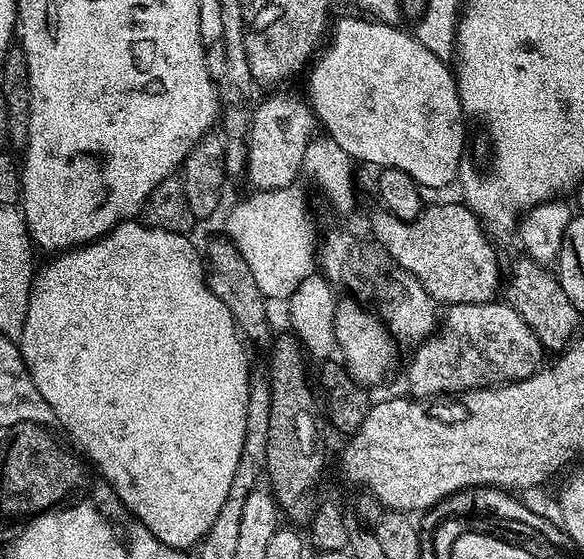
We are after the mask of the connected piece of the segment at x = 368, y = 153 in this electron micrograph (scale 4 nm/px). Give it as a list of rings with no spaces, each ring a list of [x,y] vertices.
[[[365,16],[361,17],[363,18],[341,18],[334,26],[332,23],[331,33],[327,38],[327,45],[320,51],[320,54],[322,53],[321,59],[319,59],[319,54],[316,61],[308,67],[308,70],[310,70],[309,97],[307,97],[307,102],[316,115],[316,121],[321,126],[325,125],[324,133],[328,137],[333,138],[335,144],[339,144],[339,148],[343,148],[343,152],[347,152],[350,158],[356,160],[358,163],[370,162],[371,165],[377,166],[376,168],[399,168],[399,172],[407,172],[407,176],[411,176],[417,181],[417,185],[426,191],[441,190],[444,186],[449,186],[456,180],[457,173],[459,173],[459,178],[459,175],[462,173],[461,157],[465,154],[465,122],[467,123],[467,115],[461,108],[454,71],[450,69],[445,60],[440,59],[439,56],[435,56],[433,52],[429,51],[421,43],[417,39],[416,33],[409,31],[408,34],[407,31],[401,30],[402,27],[400,25],[389,25],[378,20],[370,20]]]

